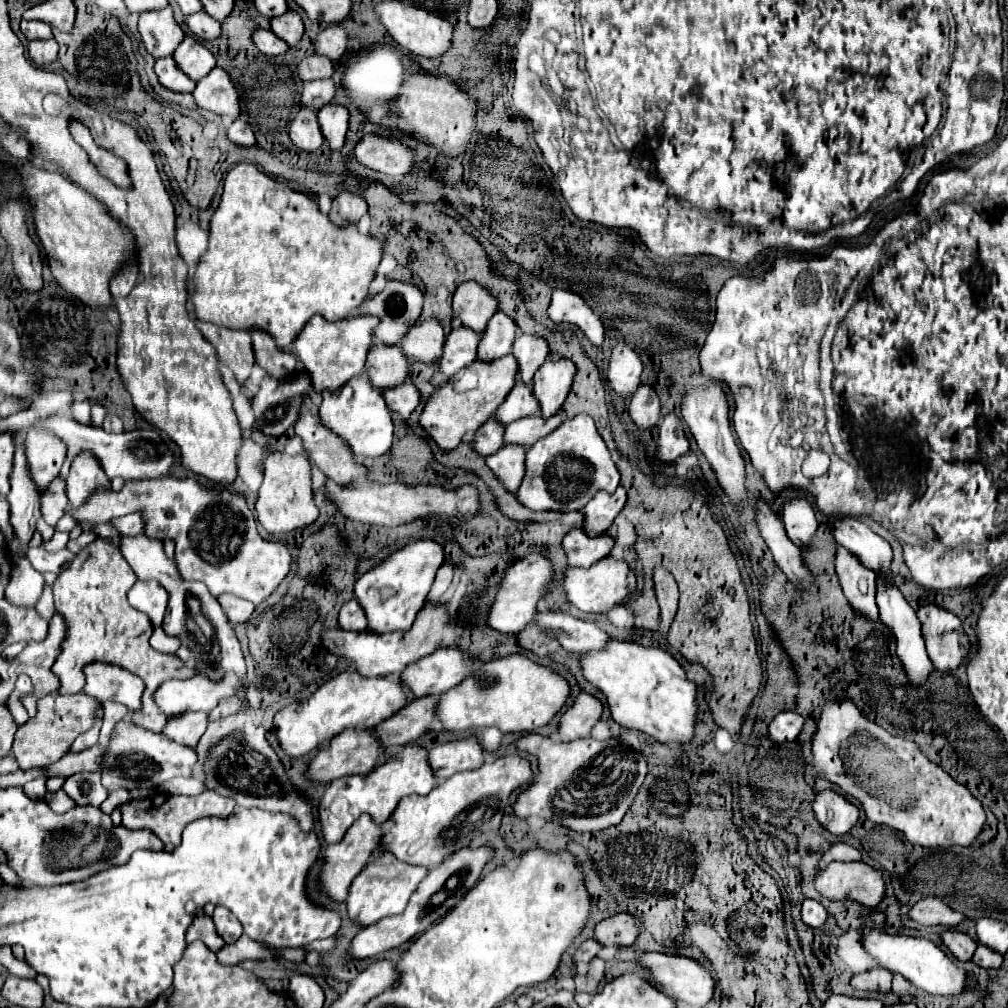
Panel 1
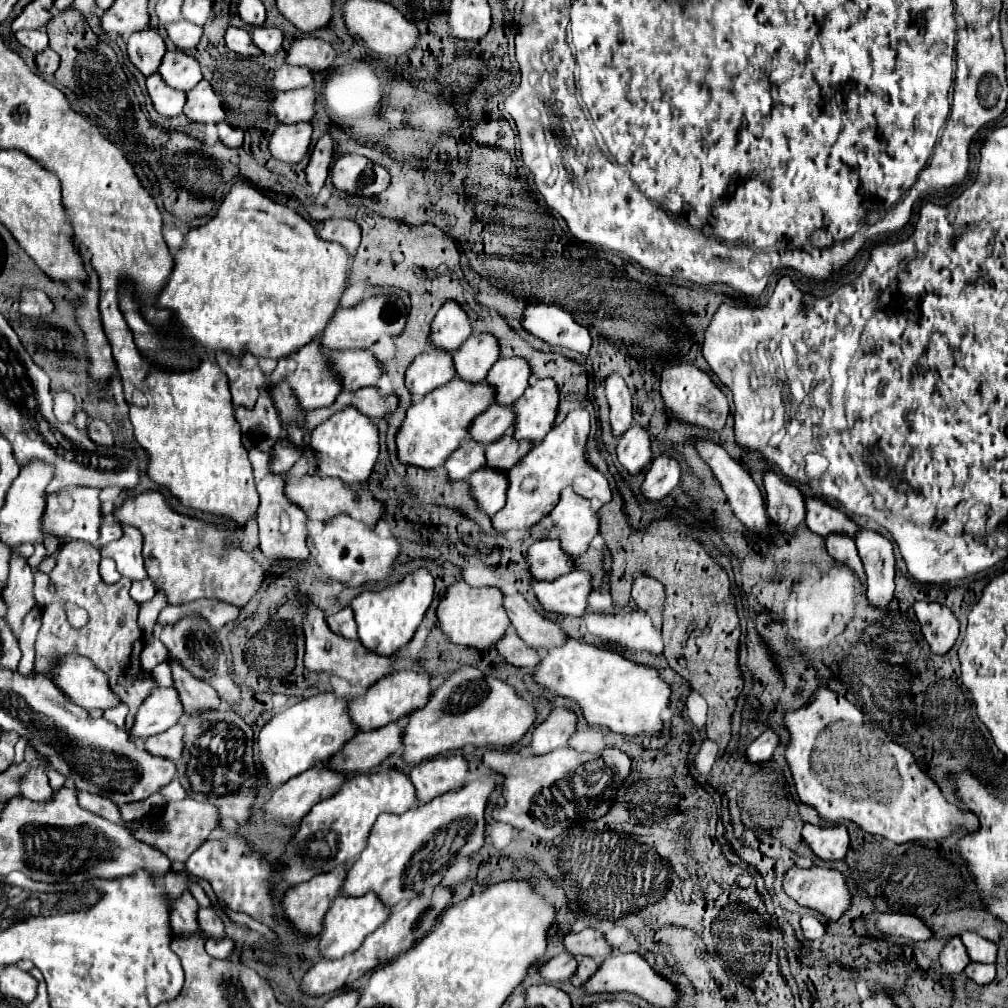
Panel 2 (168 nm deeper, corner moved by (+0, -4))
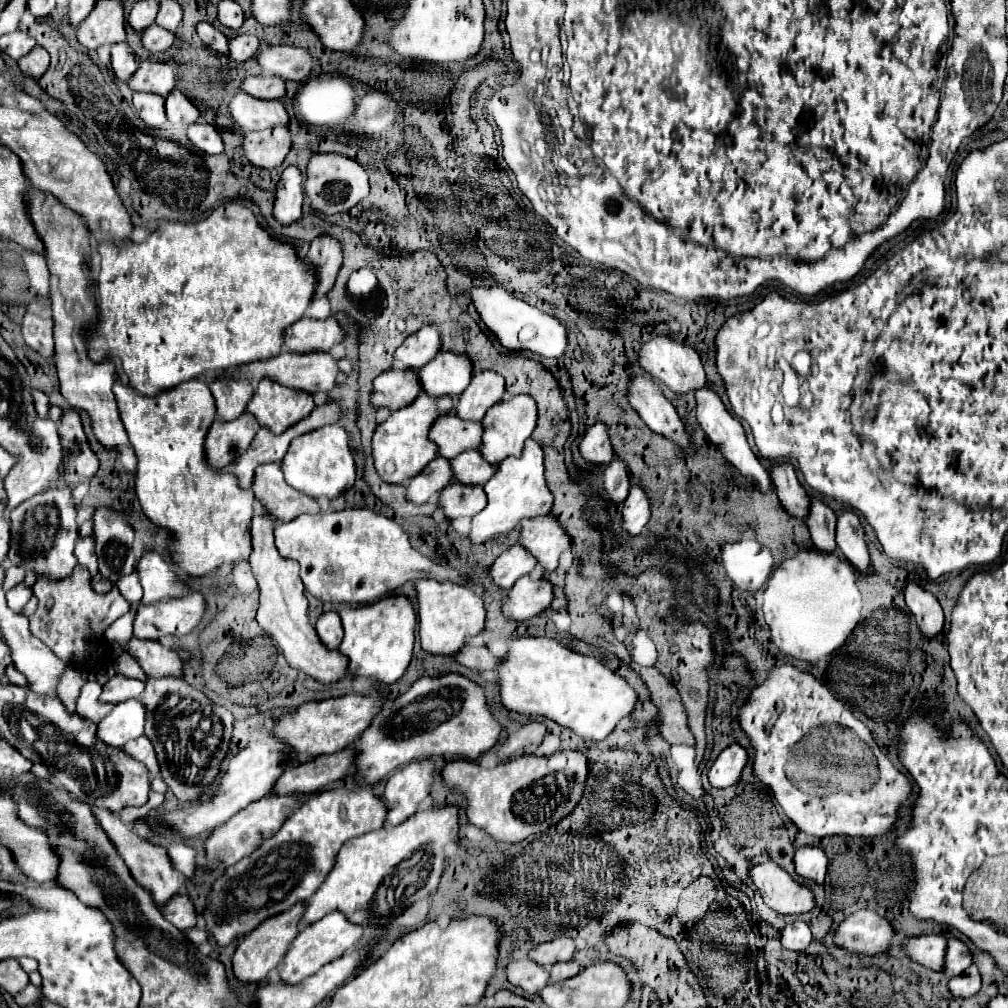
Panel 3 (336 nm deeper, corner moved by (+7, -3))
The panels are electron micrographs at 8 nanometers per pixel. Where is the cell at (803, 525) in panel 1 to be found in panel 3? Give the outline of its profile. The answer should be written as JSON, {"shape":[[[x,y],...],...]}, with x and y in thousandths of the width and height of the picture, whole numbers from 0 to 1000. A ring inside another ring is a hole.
{"shape":[[[702,383],[690,387],[688,393],[690,393],[690,415],[692,415],[692,421],[696,423],[696,427],[700,429],[700,433],[702,433],[710,442],[714,442],[716,450],[718,450],[742,476],[750,478],[750,482],[752,482],[756,488],[764,488],[764,486],[766,486],[766,480],[764,480],[762,468],[760,468],[760,466],[756,464],[756,460],[750,456],[748,448],[744,446],[744,442],[742,442],[742,438],[740,438],[740,431],[738,431],[736,421],[720,407],[720,403],[716,401],[714,393],[712,393],[706,385],[702,385]]]}

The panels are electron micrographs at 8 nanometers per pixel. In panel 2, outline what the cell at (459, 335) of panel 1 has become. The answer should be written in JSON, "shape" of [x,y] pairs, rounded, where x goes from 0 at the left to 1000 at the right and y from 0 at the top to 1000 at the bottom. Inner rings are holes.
{"shape":[[[439,346],[418,350],[402,370],[402,382],[410,392],[424,392],[426,388],[445,380],[453,372],[449,352]]]}

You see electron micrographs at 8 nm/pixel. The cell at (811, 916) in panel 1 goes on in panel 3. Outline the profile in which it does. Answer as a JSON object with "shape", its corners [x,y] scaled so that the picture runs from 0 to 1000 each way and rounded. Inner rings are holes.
{"shape":[[[790,913],[788,917],[782,917],[776,921],[774,935],[776,935],[776,940],[780,940],[780,942],[798,944],[802,940],[802,937],[806,935],[806,925],[800,915]]]}

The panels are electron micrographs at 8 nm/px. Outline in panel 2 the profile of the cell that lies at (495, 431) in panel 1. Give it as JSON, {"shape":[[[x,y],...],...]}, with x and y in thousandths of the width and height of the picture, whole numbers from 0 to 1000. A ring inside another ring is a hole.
{"shape":[[[461,434],[459,441],[441,457],[441,465],[447,477],[457,477],[463,475],[471,465],[477,465],[481,457],[481,441],[469,438],[467,434]]]}

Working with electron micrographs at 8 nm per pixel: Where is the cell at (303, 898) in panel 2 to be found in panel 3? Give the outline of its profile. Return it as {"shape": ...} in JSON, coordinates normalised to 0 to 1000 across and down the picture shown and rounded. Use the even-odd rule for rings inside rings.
{"shape":[[[294,897],[286,905],[266,911],[266,917],[258,917],[258,921],[250,923],[246,929],[242,929],[238,933],[238,937],[230,948],[230,966],[236,974],[242,974],[242,976],[260,974],[266,968],[266,964],[276,960],[278,952],[282,950],[282,944],[286,942],[286,937],[294,931],[298,905],[302,905],[302,897]]]}

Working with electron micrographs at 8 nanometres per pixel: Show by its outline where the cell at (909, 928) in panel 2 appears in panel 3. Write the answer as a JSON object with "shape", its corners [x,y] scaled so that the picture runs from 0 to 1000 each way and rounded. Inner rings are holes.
{"shape":[[[851,903],[843,907],[827,925],[827,937],[841,946],[867,948],[875,944],[885,933],[885,919],[865,903]]]}

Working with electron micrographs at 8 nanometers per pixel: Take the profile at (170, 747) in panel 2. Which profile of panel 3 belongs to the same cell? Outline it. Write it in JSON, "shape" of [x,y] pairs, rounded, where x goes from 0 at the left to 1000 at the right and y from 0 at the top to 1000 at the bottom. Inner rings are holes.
{"shape":[[[139,730],[139,732],[135,732],[135,734],[125,736],[125,738],[121,740],[121,744],[123,744],[127,750],[131,750],[133,754],[141,756],[141,758],[147,762],[149,770],[155,770],[155,768],[159,766],[159,760],[155,758],[155,750],[153,750],[153,746],[151,746],[151,736],[149,736],[145,730]]]}

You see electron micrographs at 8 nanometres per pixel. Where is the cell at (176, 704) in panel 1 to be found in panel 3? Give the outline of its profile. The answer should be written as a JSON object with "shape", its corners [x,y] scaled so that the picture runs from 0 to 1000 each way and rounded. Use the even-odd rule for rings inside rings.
{"shape":[[[125,694],[115,698],[97,716],[95,732],[111,742],[121,742],[127,734],[143,728],[143,698],[139,694]]]}

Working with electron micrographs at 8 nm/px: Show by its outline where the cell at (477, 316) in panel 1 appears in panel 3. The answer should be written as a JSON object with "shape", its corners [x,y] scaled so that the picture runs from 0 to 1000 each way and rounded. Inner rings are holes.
{"shape":[[[421,323],[413,331],[405,333],[391,349],[391,355],[401,361],[403,367],[417,367],[425,357],[437,349],[437,331],[433,323]]]}

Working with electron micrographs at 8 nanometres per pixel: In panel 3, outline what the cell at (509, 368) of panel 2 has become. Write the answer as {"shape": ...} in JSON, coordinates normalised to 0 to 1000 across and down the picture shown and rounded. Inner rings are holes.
{"shape":[[[474,369],[468,373],[466,383],[456,391],[452,399],[452,413],[456,417],[476,419],[480,409],[498,397],[500,393],[500,375],[492,369]]]}

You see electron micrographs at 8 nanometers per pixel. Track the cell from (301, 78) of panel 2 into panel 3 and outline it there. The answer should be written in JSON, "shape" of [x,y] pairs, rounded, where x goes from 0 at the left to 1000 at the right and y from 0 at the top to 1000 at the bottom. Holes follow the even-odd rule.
{"shape":[[[268,73],[248,75],[248,77],[240,79],[238,89],[252,97],[258,97],[258,99],[276,99],[284,93],[284,81],[278,79],[276,75],[268,75]]]}

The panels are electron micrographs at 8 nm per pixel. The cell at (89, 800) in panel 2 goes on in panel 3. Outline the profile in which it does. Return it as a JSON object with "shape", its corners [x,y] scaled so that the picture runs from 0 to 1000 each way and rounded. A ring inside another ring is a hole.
{"shape":[[[91,802],[91,806],[95,806],[95,810],[97,810],[101,821],[105,823],[107,831],[109,831],[109,833],[113,835],[113,839],[117,841],[117,845],[119,845],[119,849],[123,851],[125,859],[129,861],[133,873],[135,873],[139,879],[143,879],[145,883],[149,883],[151,889],[153,889],[153,893],[155,893],[157,897],[163,897],[163,893],[169,893],[171,889],[175,889],[175,885],[181,885],[181,883],[183,883],[185,869],[179,867],[177,863],[173,863],[171,853],[169,853],[165,841],[161,841],[161,839],[157,839],[157,837],[151,837],[149,833],[139,831],[139,829],[133,827],[115,808],[111,808],[111,806],[107,806],[107,804]]]}

